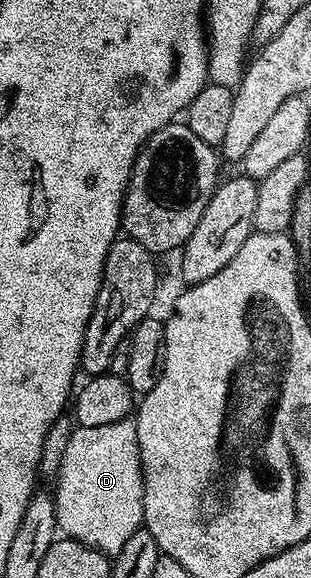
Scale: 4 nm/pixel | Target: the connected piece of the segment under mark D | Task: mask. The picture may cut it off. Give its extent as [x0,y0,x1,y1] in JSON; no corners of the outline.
[54,418,144,557]

